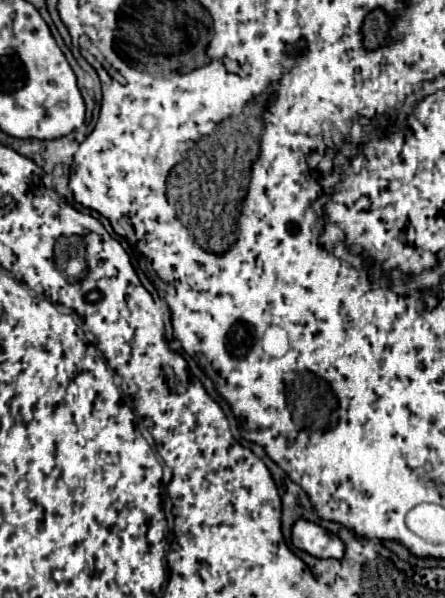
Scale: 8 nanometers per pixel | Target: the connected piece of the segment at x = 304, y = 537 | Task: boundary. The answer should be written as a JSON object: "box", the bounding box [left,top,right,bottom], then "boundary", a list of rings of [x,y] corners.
{"box":[292,520,342,558],"boundary":[[[296,520],[292,526],[292,544],[316,558],[342,558],[342,540],[310,520]]]}

